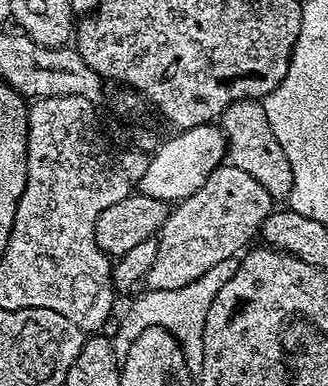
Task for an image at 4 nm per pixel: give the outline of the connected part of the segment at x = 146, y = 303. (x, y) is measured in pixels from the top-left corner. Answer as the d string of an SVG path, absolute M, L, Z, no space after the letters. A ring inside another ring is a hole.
M236 257L222 259L222 263L210 267L204 275L198 275L192 283L186 283L184 287L177 289L148 289L129 307L120 321L120 326L114 332L114 341L117 346L127 347L143 329L149 329L155 325L161 325L164 329L180 340L184 348L184 357L189 366L198 367L204 362L204 320L206 311L210 311L210 303L214 303L214 295L222 291L222 283L234 275L238 261Z

